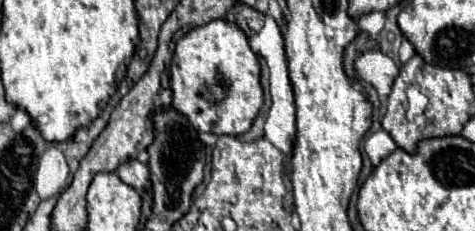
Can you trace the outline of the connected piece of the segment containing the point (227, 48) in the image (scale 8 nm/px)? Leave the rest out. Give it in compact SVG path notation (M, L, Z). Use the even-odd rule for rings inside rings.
M212 20L204 26L194 28L184 38L178 40L172 66L170 66L170 86L172 86L172 106L188 118L188 122L198 132L214 132L214 134L230 134L240 136L250 130L258 110L264 104L264 92L260 86L260 62L252 52L246 34L226 20Z

